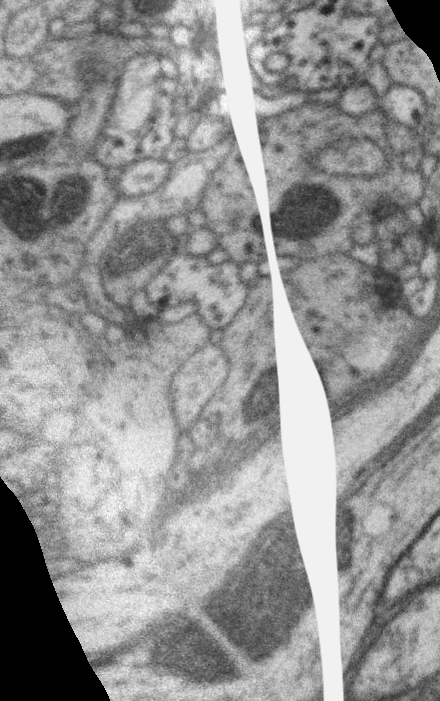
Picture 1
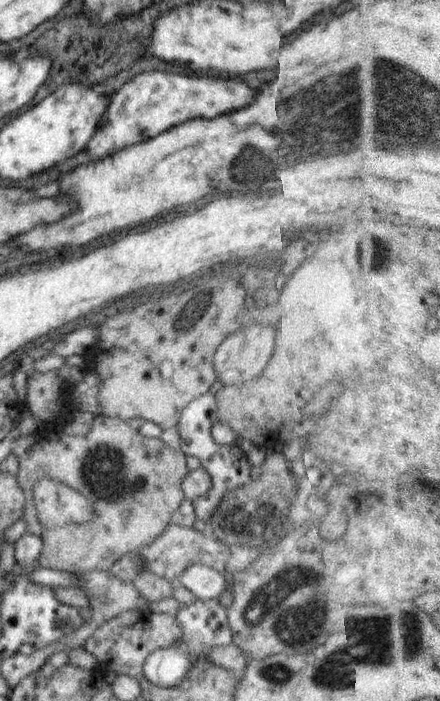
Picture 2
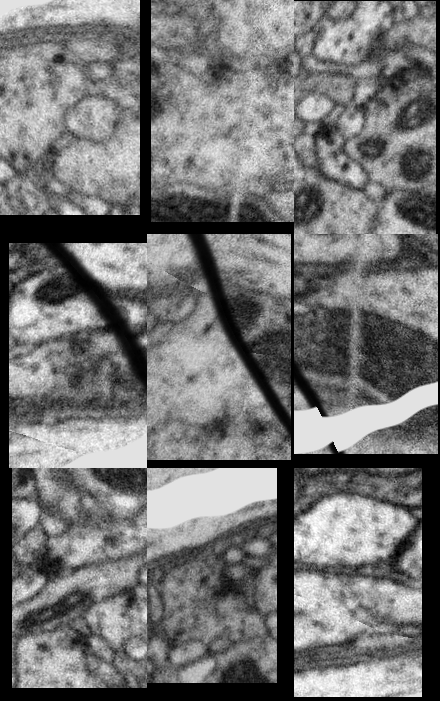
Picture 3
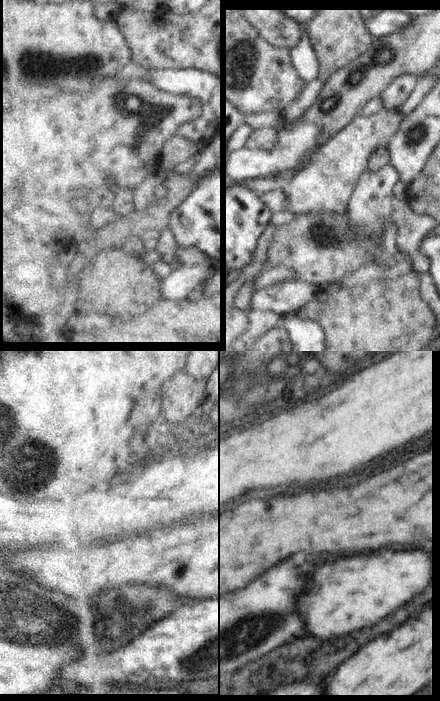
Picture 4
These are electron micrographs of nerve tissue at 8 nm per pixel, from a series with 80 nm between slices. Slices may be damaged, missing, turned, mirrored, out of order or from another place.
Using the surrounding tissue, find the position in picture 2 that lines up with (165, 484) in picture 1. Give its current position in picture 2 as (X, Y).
(321, 250)

